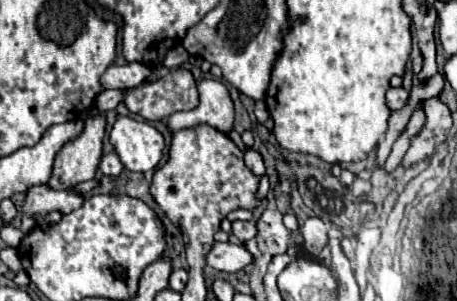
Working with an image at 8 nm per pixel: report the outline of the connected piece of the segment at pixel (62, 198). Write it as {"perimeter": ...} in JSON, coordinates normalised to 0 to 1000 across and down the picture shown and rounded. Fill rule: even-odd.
{"perimeter":[[[77,615],[55,648],[46,767],[59,781],[72,754],[81,754],[77,714],[98,721],[107,701],[155,708],[173,694],[182,668],[186,654],[160,628],[112,628],[107,615]]]}

